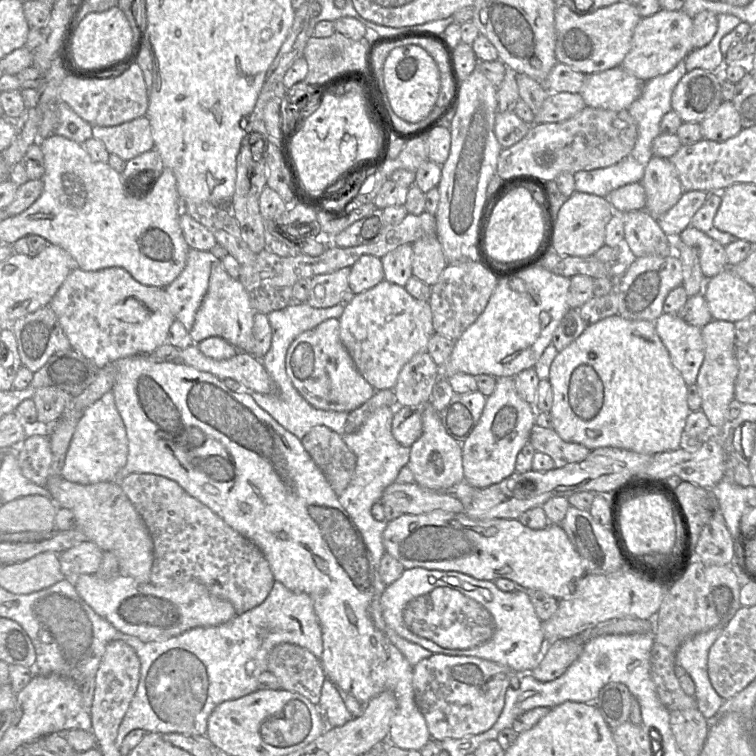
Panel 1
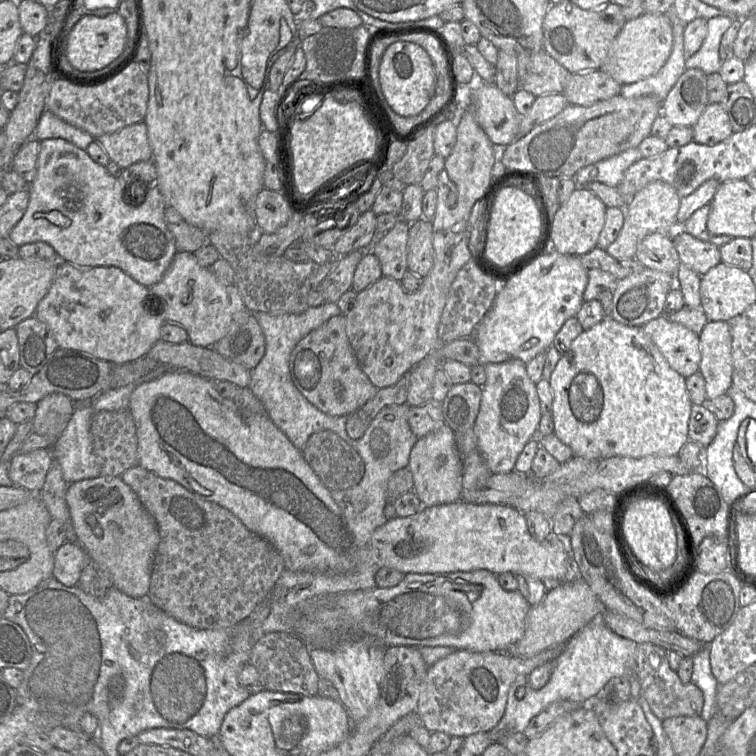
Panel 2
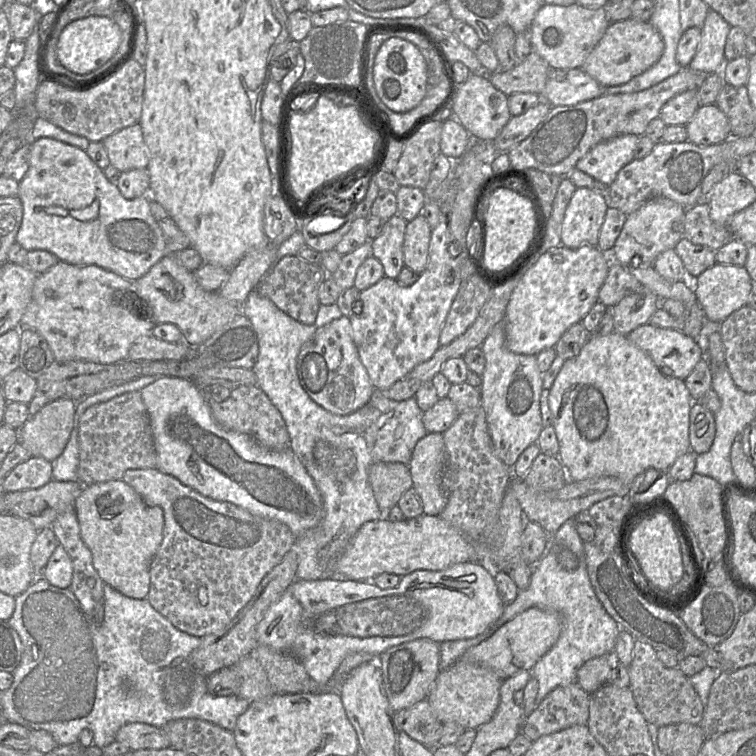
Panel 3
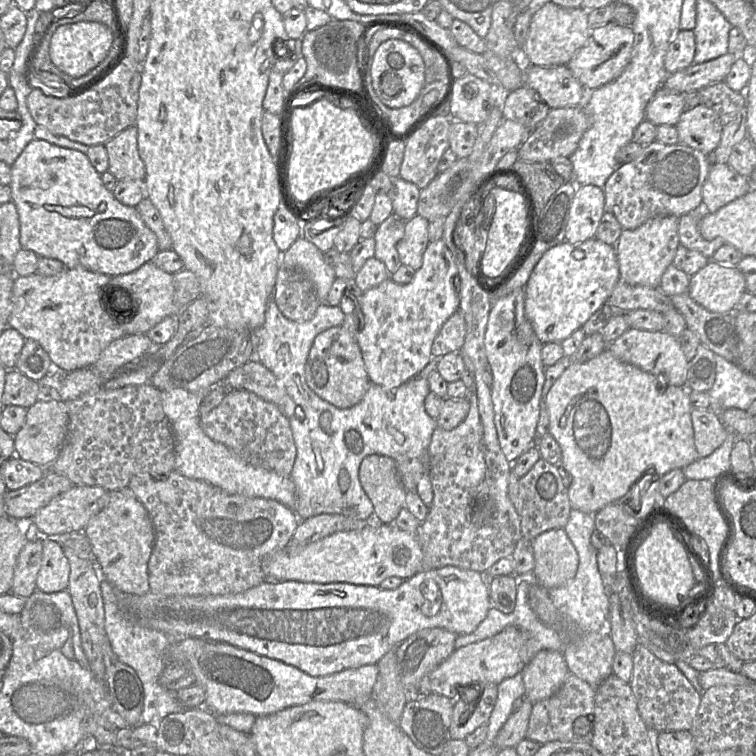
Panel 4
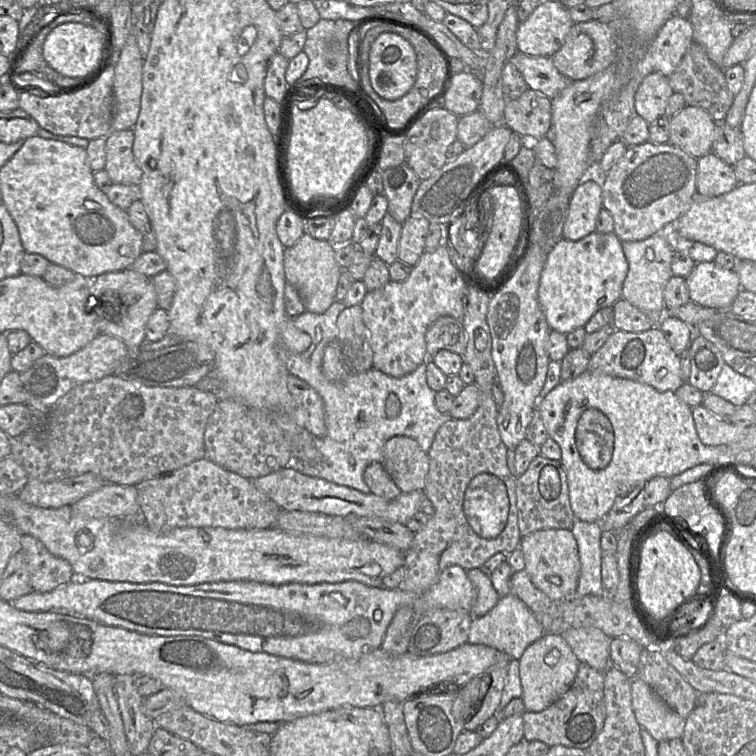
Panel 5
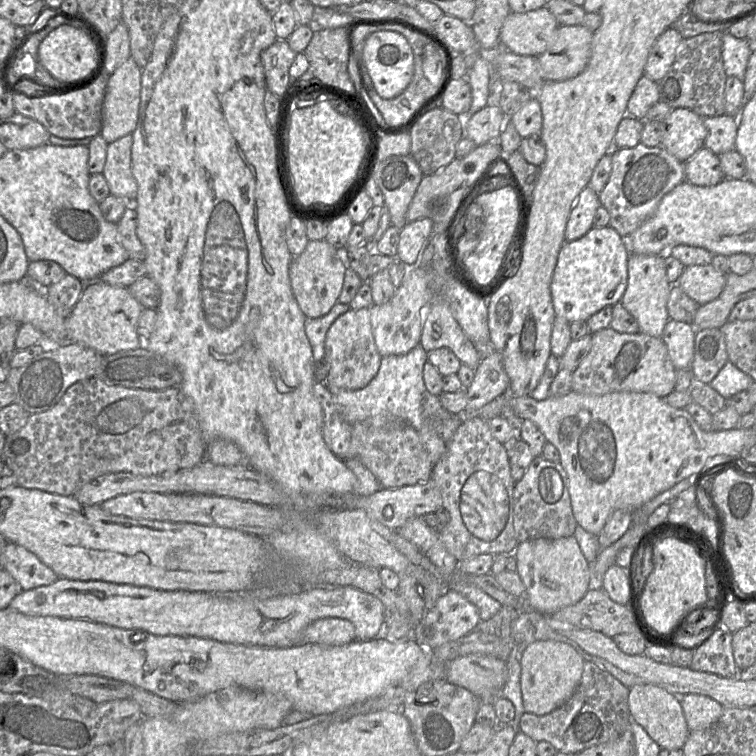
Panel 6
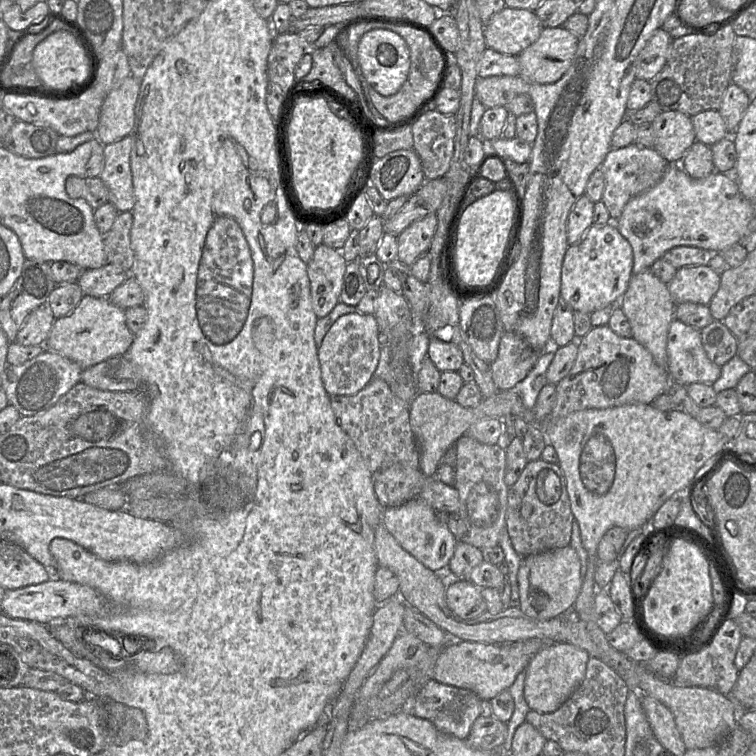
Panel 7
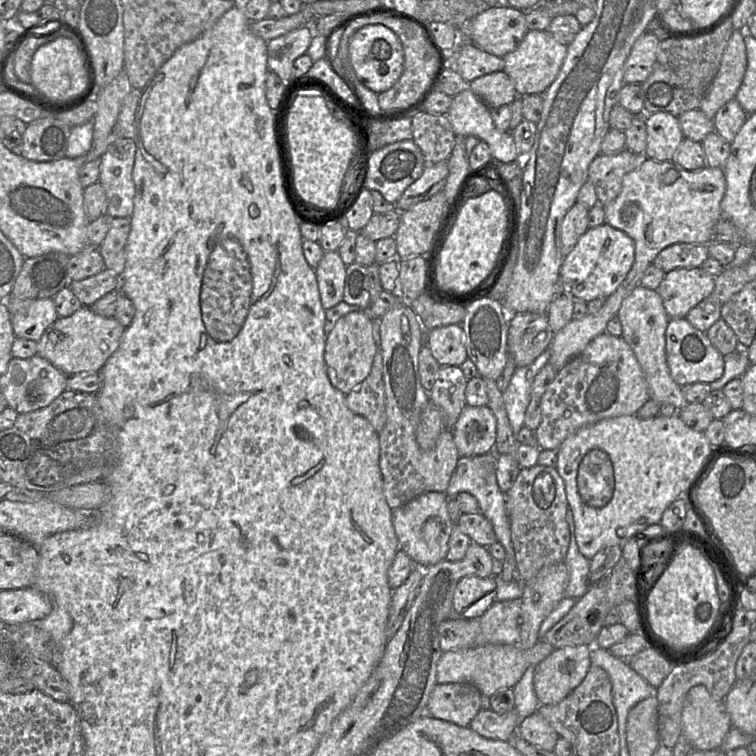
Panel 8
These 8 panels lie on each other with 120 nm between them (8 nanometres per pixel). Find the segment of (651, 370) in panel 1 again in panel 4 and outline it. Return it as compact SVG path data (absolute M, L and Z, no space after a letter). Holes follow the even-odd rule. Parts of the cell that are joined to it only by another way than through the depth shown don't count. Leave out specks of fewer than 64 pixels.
M605 349L595 358L584 363L568 363L561 376L555 381L546 396L546 406L549 413L549 433L555 438L562 451L562 467L570 478L569 499L571 507L579 511L596 514L610 503L617 502L622 498L645 473L651 472L658 477L665 475L673 469L684 469L699 458L692 424L692 405L689 392L686 387L668 385L661 393L658 390L656 376L650 374L637 366L618 360L613 354Z

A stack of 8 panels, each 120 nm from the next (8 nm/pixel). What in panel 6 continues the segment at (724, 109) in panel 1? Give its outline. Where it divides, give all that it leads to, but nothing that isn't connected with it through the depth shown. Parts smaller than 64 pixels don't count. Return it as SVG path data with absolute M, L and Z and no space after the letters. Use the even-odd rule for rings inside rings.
M688 108L673 109L664 119L661 146L682 162L703 148L708 131L704 118Z

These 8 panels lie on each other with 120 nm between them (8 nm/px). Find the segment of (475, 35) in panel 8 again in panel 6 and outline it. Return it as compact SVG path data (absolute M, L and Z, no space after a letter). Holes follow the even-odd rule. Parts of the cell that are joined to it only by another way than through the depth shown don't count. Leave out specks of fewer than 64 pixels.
M547 7L526 13L511 12L500 30L499 44L514 54L537 57L547 50L558 27Z

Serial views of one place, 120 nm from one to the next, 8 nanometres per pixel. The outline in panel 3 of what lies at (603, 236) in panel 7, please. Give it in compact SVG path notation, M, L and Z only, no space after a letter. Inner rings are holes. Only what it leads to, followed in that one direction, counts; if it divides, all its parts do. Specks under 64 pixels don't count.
M560 245L541 254L523 273L507 304L503 320L507 348L517 354L536 356L545 349L555 347L563 333L573 324L581 322L598 301L610 263L607 253L591 245L576 249Z

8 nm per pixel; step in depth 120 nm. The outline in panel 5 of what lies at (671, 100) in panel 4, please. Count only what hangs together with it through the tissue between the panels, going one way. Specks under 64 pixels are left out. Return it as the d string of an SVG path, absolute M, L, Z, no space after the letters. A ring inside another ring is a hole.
M653 71L641 82L635 94L635 112L649 124L666 117L666 108L674 91L665 77Z

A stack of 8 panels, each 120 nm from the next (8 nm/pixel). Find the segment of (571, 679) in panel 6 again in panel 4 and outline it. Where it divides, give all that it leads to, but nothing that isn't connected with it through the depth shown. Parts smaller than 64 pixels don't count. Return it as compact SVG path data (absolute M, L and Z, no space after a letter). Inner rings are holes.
M540 650L522 671L525 699L535 704L550 698L561 688L569 674L562 652Z

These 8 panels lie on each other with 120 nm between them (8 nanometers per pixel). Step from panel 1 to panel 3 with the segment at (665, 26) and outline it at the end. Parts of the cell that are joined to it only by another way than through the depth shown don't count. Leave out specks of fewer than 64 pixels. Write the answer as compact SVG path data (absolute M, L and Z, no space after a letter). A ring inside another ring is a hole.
M629 18L610 23L581 68L604 87L618 86L650 68L659 60L663 51L663 39L649 21Z

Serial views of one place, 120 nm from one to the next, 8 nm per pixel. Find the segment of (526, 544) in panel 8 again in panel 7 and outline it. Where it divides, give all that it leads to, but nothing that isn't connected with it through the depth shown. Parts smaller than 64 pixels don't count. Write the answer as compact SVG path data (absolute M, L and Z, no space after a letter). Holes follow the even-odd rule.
M541 458L529 461L518 480L509 487L507 500L506 527L514 549L522 558L570 545L574 515L566 478L559 464L545 462Z

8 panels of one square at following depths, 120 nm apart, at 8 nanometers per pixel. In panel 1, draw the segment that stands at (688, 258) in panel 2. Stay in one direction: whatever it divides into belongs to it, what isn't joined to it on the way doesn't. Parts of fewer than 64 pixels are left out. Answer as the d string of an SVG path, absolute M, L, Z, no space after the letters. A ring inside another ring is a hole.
M689 226L680 233L679 240L699 250L701 270L706 280L728 268L725 246L704 232Z

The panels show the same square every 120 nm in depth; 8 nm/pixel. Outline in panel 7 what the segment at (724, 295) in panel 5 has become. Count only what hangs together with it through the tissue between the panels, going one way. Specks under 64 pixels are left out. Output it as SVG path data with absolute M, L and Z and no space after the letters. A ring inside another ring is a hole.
M709 265L679 268L668 289L675 305L693 302L708 305L721 284L721 276Z

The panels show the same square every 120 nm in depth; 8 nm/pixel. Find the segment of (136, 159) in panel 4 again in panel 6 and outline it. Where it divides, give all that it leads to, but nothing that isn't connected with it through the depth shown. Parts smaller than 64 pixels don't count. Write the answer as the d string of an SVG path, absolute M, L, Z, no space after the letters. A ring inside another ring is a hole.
M127 134L109 143L102 172L110 193L124 199L128 204L133 204L138 191L131 167L132 143L132 134Z

